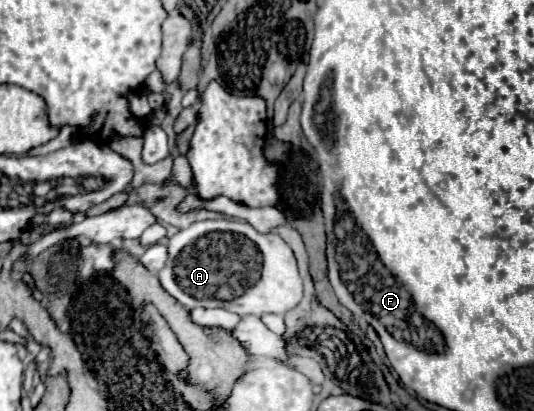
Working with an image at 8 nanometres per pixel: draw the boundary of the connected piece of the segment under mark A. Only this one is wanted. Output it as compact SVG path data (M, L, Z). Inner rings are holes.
M228 218L204 220L174 234L168 240L168 262L158 272L158 278L160 278L162 288L186 308L196 308L196 306L226 308L240 316L246 316L246 314L260 316L264 312L286 314L302 300L302 278L298 274L298 266L296 266L290 246L278 234L274 232L262 234L244 220L228 220ZM210 230L234 230L236 236L232 236L232 244L218 242L218 236L212 234Z

